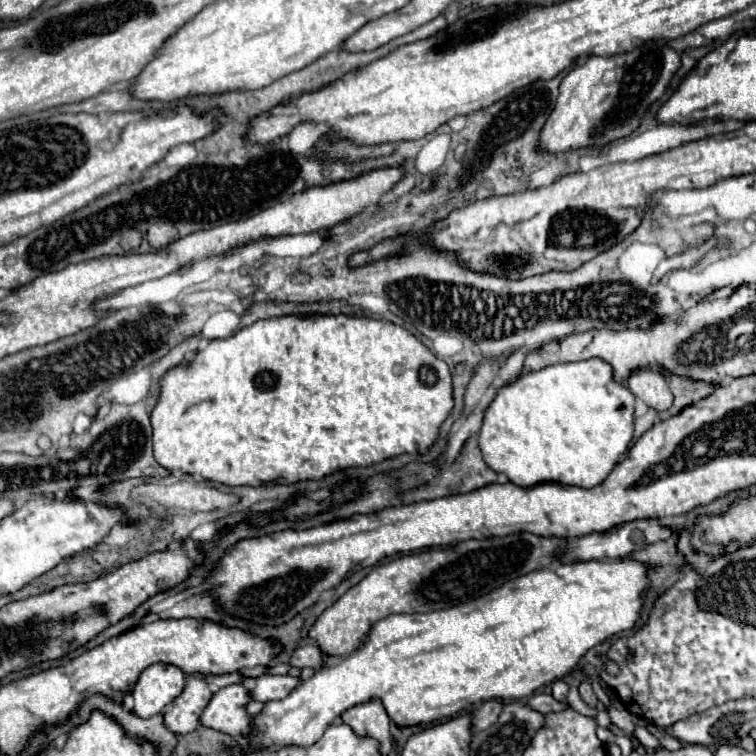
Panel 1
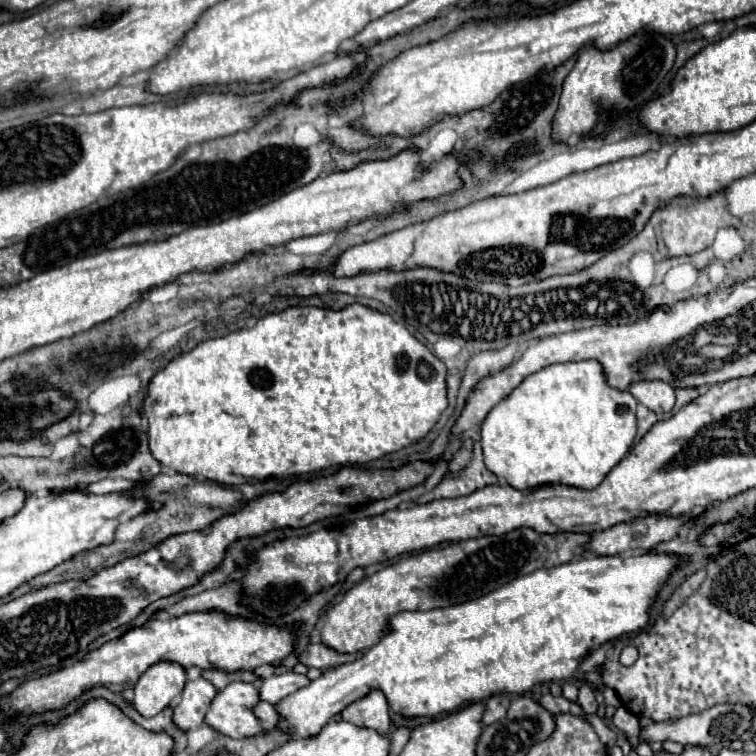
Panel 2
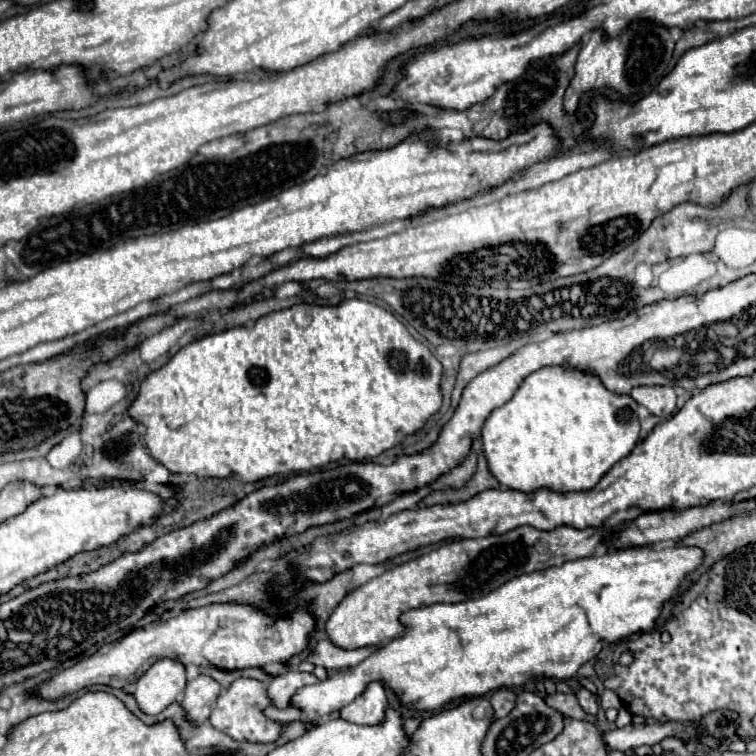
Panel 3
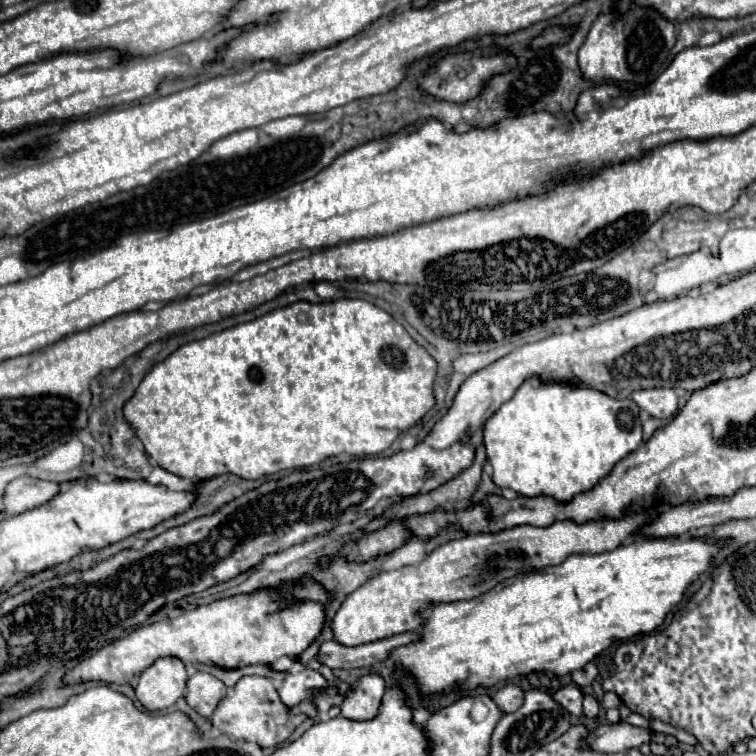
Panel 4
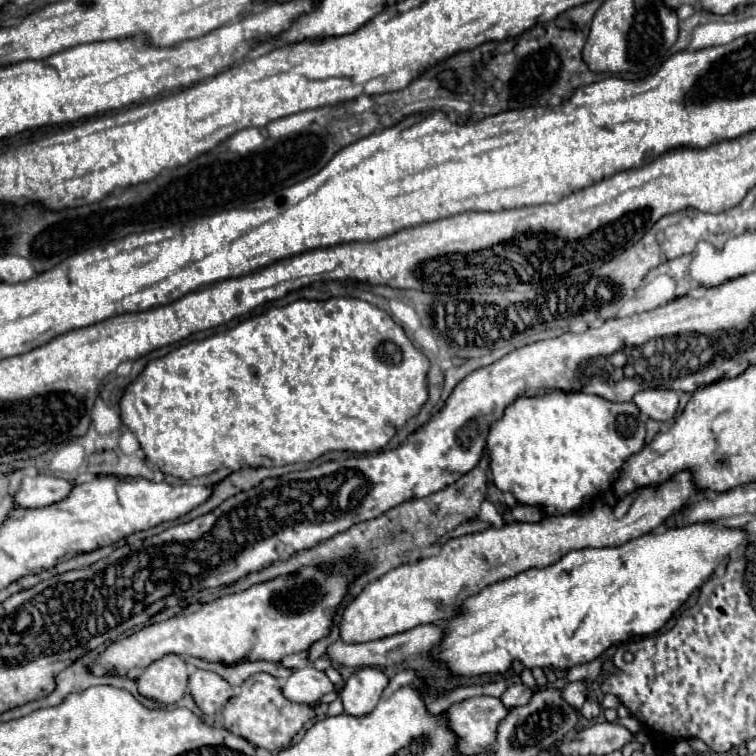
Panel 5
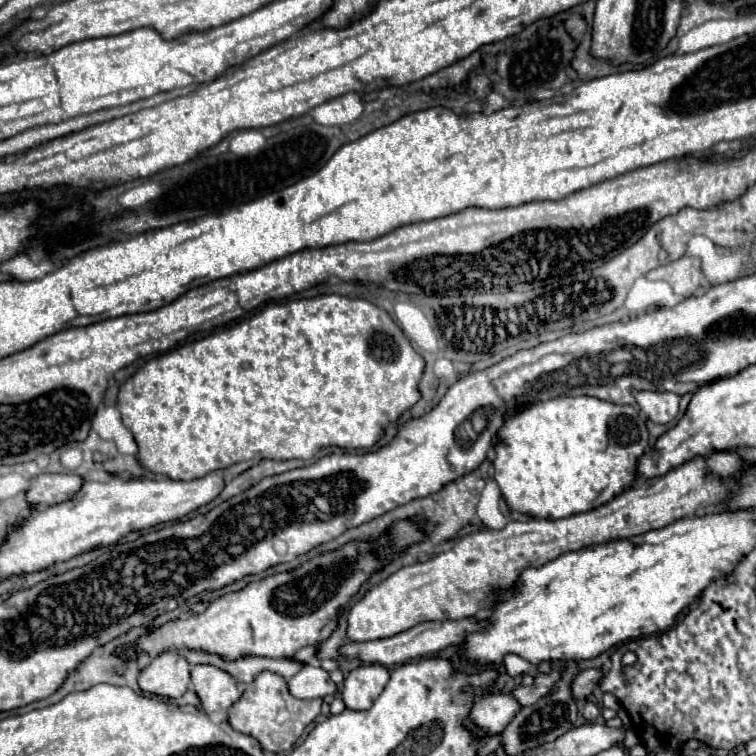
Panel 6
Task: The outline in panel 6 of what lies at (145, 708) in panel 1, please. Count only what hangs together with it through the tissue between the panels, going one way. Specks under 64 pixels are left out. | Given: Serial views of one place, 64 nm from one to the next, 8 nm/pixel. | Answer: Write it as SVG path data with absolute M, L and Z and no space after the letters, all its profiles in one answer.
M162 652L140 672L138 686L156 696L180 698L190 686L190 664L178 652Z

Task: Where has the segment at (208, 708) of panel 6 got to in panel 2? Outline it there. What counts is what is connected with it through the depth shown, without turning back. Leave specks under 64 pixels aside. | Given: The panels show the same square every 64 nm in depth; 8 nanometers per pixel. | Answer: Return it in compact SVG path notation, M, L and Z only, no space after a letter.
M198 678L192 682L186 682L186 688L182 692L180 704L174 708L174 724L182 730L194 730L204 724L204 712L210 708L216 688L210 680Z

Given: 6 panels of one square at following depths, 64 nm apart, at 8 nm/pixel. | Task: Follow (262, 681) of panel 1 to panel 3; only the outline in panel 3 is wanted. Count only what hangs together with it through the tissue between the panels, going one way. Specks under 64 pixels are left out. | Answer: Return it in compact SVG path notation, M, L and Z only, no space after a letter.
M286 672L284 676L276 676L272 678L272 682L268 684L268 696L272 698L276 708L286 708L292 702L292 696L308 686L308 684L316 684L320 682L312 672Z

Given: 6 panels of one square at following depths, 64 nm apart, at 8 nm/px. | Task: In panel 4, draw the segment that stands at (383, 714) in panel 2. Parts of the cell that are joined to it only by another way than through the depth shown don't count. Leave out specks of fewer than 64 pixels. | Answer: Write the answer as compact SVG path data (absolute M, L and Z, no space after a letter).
M366 674L354 680L342 702L342 716L350 720L370 720L378 714L386 682L380 674Z

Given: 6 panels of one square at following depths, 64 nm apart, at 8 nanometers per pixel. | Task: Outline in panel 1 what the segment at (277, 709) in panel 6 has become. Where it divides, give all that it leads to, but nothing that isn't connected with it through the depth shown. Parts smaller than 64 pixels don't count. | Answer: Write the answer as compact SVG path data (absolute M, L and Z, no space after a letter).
M232 684L220 688L206 710L202 712L202 726L220 730L228 736L244 736L252 732L252 718L246 712L246 704L250 702L250 690L242 684Z

